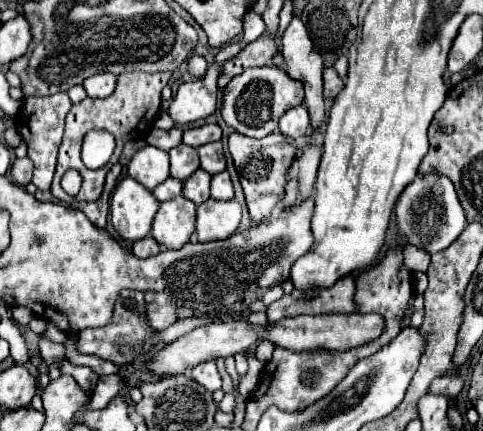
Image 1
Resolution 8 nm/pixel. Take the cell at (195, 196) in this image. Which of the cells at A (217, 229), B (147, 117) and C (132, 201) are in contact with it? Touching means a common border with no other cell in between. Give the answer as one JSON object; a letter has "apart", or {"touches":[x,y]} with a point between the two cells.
{"A":{"touches":[203,201]},"B":"apart","C":"apart"}

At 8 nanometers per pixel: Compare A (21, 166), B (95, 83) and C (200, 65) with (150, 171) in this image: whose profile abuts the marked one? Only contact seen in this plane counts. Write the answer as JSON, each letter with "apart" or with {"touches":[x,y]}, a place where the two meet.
{"A":"apart","B":"apart","C":"apart"}

